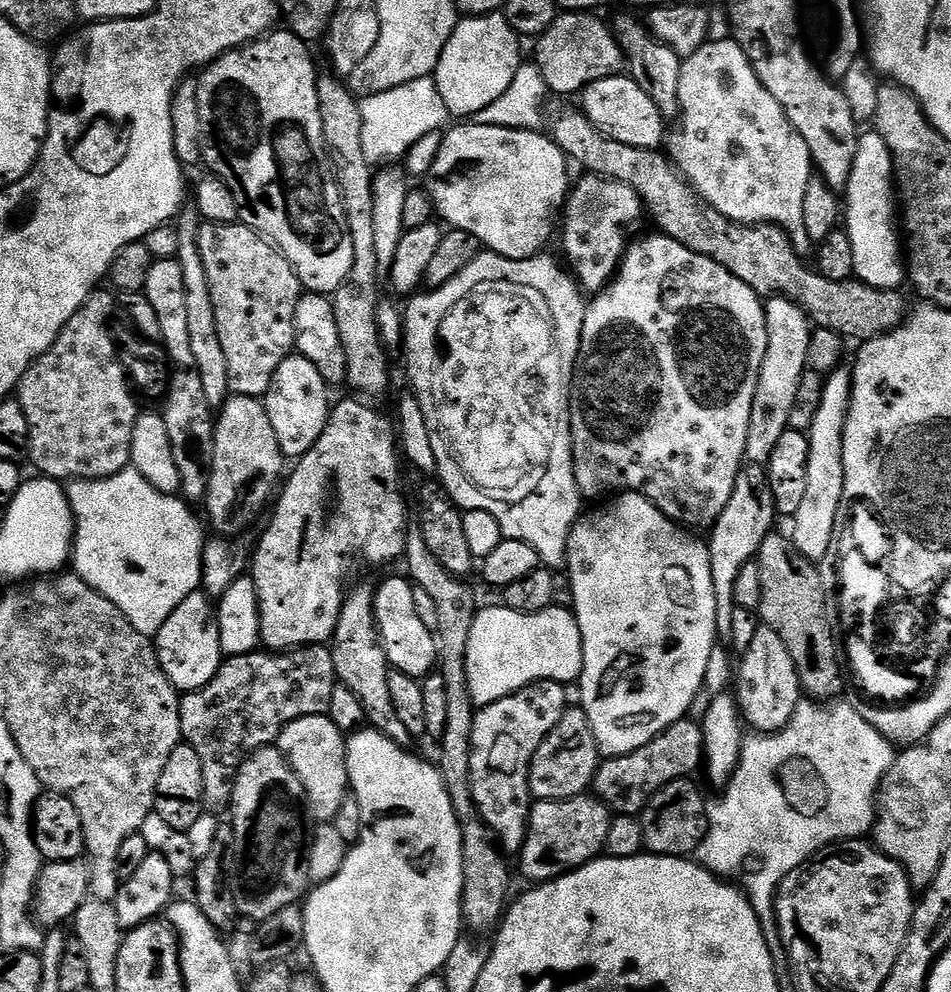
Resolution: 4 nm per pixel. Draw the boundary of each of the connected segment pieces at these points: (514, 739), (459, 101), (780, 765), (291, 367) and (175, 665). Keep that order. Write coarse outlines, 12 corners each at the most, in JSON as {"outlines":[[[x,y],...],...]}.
{"outlines":[[[539,680],[479,709],[474,806],[519,854],[534,803],[528,771],[570,700]],[[503,13],[457,21],[432,75],[449,117],[474,118],[522,63]],[[801,699],[752,734],[694,859],[748,893],[777,966],[776,889],[864,838],[894,745]],[[287,356],[263,401],[284,457],[305,456],[330,411],[329,384]],[[191,592],[162,622],[156,657],[177,693],[218,674],[217,605]]]}

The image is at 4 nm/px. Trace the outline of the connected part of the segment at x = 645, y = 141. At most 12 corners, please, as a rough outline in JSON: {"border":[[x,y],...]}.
{"border":[[631,75],[582,93],[584,117],[626,146],[659,149],[666,121]]}

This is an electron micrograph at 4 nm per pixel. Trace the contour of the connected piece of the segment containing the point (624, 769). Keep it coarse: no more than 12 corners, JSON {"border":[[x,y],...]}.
{"border":[[674,722],[646,746],[601,759],[596,799],[636,816],[655,792],[691,777],[704,730]]}

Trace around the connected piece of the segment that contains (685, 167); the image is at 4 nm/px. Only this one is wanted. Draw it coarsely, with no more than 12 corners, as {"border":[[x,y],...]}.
{"border":[[731,38],[683,57],[666,152],[718,214],[797,253],[802,134]]}

